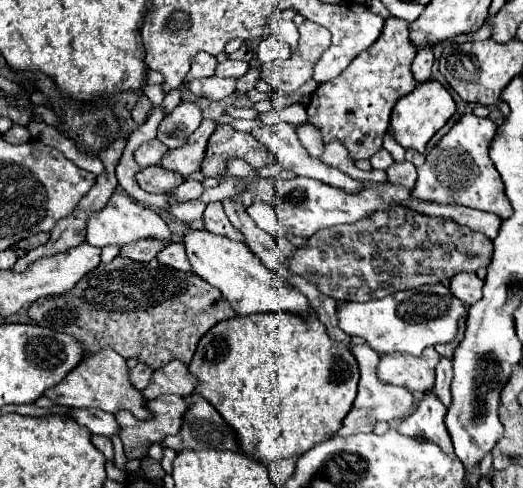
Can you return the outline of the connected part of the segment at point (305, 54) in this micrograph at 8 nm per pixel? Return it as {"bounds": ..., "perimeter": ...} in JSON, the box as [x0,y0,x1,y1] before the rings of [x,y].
{"bounds":[261,21,331,93],"perimeter":[[[305,21],[299,25],[299,45],[287,61],[273,61],[261,67],[261,79],[279,93],[293,93],[313,77],[313,67],[331,45],[329,31]]]}

